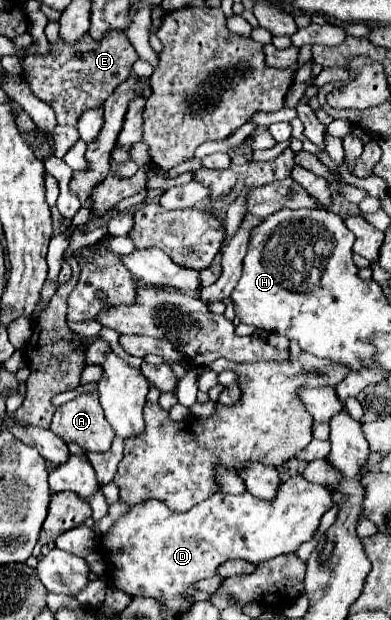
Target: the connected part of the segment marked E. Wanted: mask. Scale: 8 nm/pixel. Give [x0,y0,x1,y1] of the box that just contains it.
[23,30,139,126]

